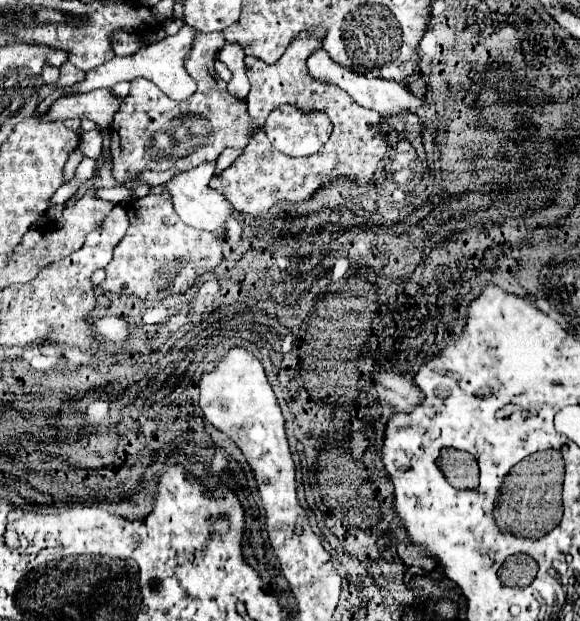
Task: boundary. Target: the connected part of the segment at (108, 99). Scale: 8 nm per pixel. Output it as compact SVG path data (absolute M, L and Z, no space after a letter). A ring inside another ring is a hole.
M93 90L91 94L79 96L61 96L57 98L49 110L41 116L45 122L65 122L69 118L89 118L101 130L111 126L111 118L115 110L119 110L121 100L115 98L109 90Z

